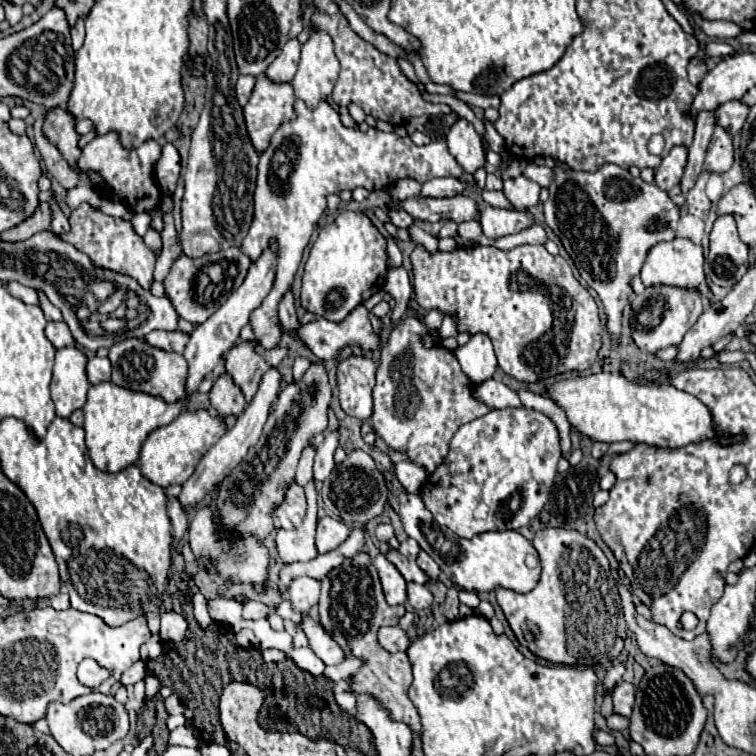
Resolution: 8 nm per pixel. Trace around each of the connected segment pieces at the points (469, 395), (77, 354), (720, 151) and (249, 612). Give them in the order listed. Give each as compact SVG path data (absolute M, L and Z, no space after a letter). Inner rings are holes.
M406 317L400 321L400 325L394 325L388 343L380 347L380 367L376 373L376 387L374 387L374 413L372 413L372 427L378 437L392 449L406 453L408 459L420 467L424 467L428 473L432 473L440 461L444 461L448 453L448 441L456 429L476 417L482 417L484 413L492 411L490 407L482 405L474 397L474 385L464 377L456 357L452 351L444 349L442 345L424 347L422 335L430 333L422 319L418 317Z
M76 347L58 349L54 360L54 379L50 385L56 415L68 419L76 409L82 409L88 389L86 355Z
M716 127L716 133L712 135L712 141L706 151L704 169L708 173L726 173L732 167L734 151L732 151L732 137L724 133L724 129Z
M248 601L243 604L243 617L246 620L258 620L266 618L270 612L270 608L258 601Z

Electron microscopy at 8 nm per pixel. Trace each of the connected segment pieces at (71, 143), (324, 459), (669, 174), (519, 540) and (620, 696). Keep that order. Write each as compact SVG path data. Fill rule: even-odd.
M54 109L46 113L46 123L44 123L44 133L46 137L64 153L64 159L70 163L70 167L76 167L76 157L80 157L80 147L78 147L78 133L74 131L72 117L64 113L64 109Z
M336 429L336 431L328 433L324 437L324 441L318 445L316 457L314 457L314 479L316 481L324 481L330 475L330 471L334 469L332 455L334 455L334 451L338 447L338 439L340 439L340 433Z
M672 147L672 151L662 159L660 167L656 169L654 183L664 191L670 191L674 185L678 185L682 173L684 173L686 157L688 157L686 147Z
M404 493L400 495L398 501L400 501L398 513L408 537L416 539L418 545L440 565L442 573L446 573L446 577L460 589L486 593L504 587L516 593L528 593L536 587L542 571L538 551L518 531L492 531L492 533L480 533L472 539L462 539L456 537L456 533L440 529L436 525L432 513L424 509L424 501L420 501L420 495Z
M620 681L614 691L612 691L612 701L614 701L614 713L622 715L622 717L630 717L632 713L632 705L634 705L634 685L632 683L624 683Z

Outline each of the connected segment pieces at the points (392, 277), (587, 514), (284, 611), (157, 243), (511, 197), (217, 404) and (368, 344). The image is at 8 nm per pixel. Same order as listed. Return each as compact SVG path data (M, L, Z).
M404 267L390 269L390 273L386 277L384 291L390 293L394 297L394 301L396 301L390 319L392 319L392 323L398 323L404 317L404 313L406 313L408 299L412 297L412 285L410 285L410 279L408 279L408 273L406 273Z
M584 437L580 441L580 449L582 449L582 461L580 465L568 469L568 473L564 475L558 475L556 483L554 483L554 489L552 489L552 495L550 495L550 501L546 503L546 507L542 509L542 513L538 515L538 521L542 527L560 527L560 529L574 529L574 531L580 531L582 535L590 537L602 551L604 555L610 559L612 567L616 569L618 567L618 561L614 559L612 551L608 549L608 545L604 545L604 541L600 541L600 535L596 533L596 525L594 525L594 505L592 505L592 495L600 489L598 481L600 481L600 473L598 473L598 467L600 467L600 461L594 459L590 455L590 449L592 449L592 439Z
M282 598L281 603L275 606L275 611L277 614L282 615L284 619L292 619L292 621L296 621L296 623L299 623L302 619L300 613L294 613L294 611L292 611L292 604L289 598Z
M148 231L146 235L144 235L144 243L146 243L146 247L148 249L152 249L154 251L154 255L158 257L160 255L160 251L162 251L162 239L160 239L160 235L156 233L156 231Z
M520 175L516 179L506 179L502 193L512 203L514 209L530 209L538 203L540 185L536 185L534 181L528 181L524 175Z
M222 375L210 391L210 405L212 409L216 409L220 417L228 417L228 415L240 415L246 407L246 401L240 389L232 385L232 379L228 375Z
M358 305L342 323L330 323L318 317L308 325L300 325L300 337L318 361L334 359L348 345L376 351L380 347L380 335L374 333L368 315L370 311Z

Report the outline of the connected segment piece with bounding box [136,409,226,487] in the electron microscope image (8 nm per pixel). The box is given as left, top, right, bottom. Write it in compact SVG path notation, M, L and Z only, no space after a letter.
M186 409L170 425L160 427L148 435L148 439L142 445L140 459L136 465L140 467L142 475L148 481L152 481L160 487L168 487L174 483L182 485L194 473L194 469L200 463L200 459L204 457L204 453L224 435L224 431L226 431L226 427L224 427L222 419L214 419L204 409L198 409L198 411Z

